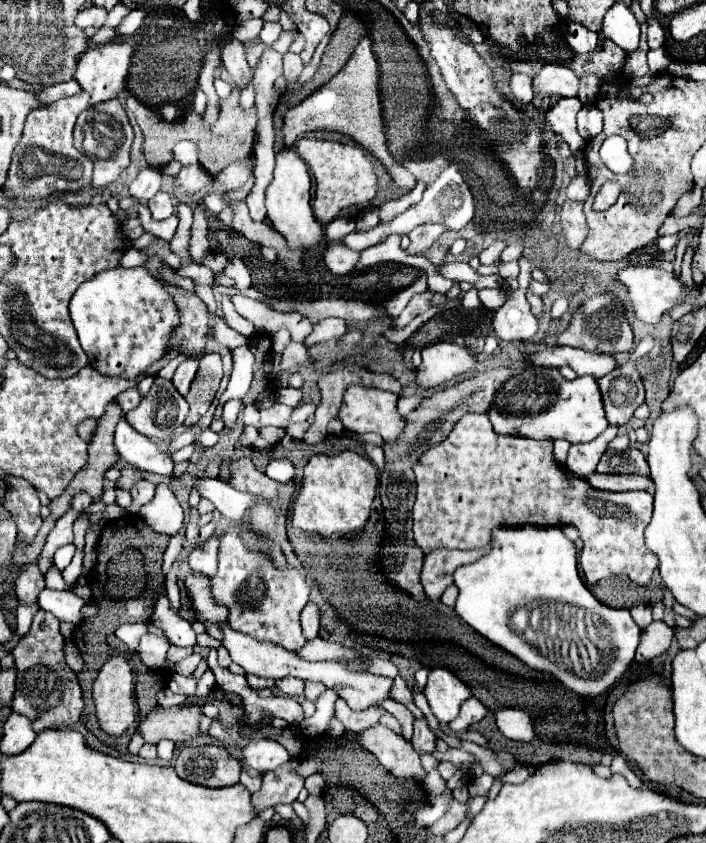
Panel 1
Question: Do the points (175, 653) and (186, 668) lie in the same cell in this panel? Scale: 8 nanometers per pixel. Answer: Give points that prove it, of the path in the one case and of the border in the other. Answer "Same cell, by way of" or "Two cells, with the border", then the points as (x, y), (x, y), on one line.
Two cells, with the border (175, 663), (181, 662), (184, 658), (187, 658), (188, 656), (191, 656), (194, 653)

